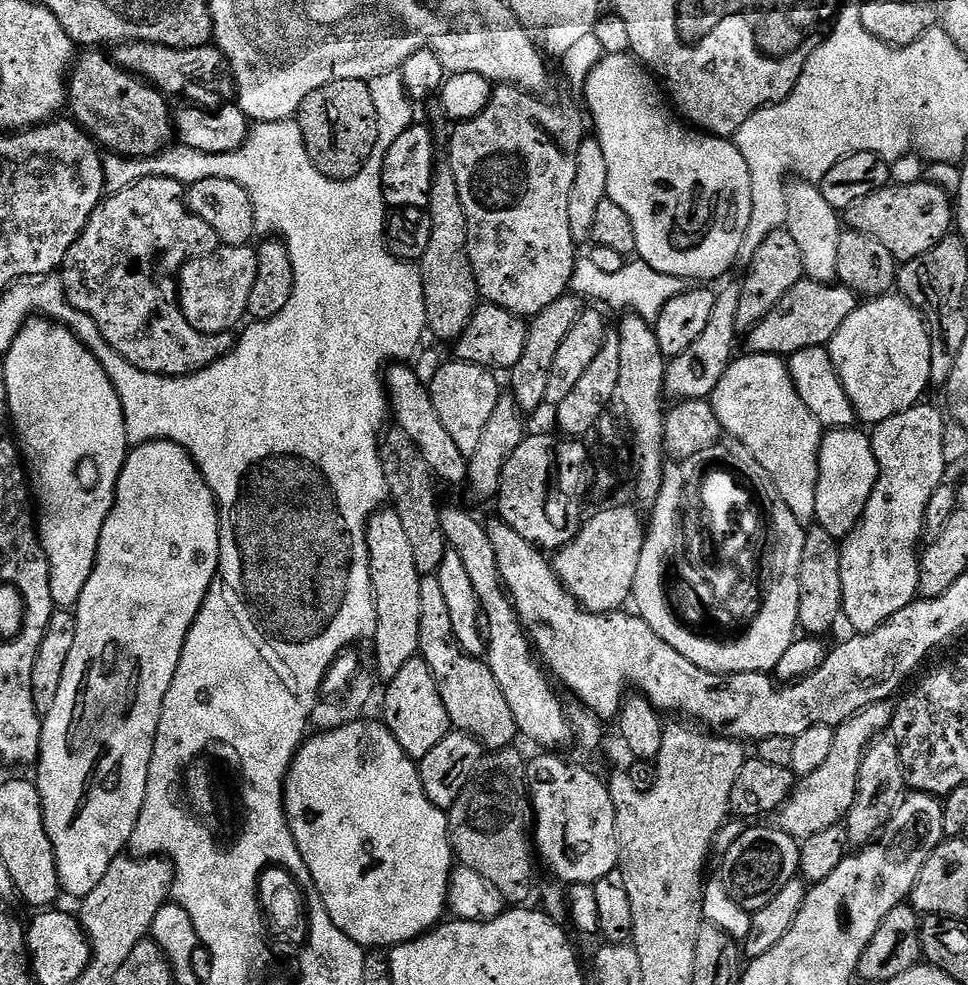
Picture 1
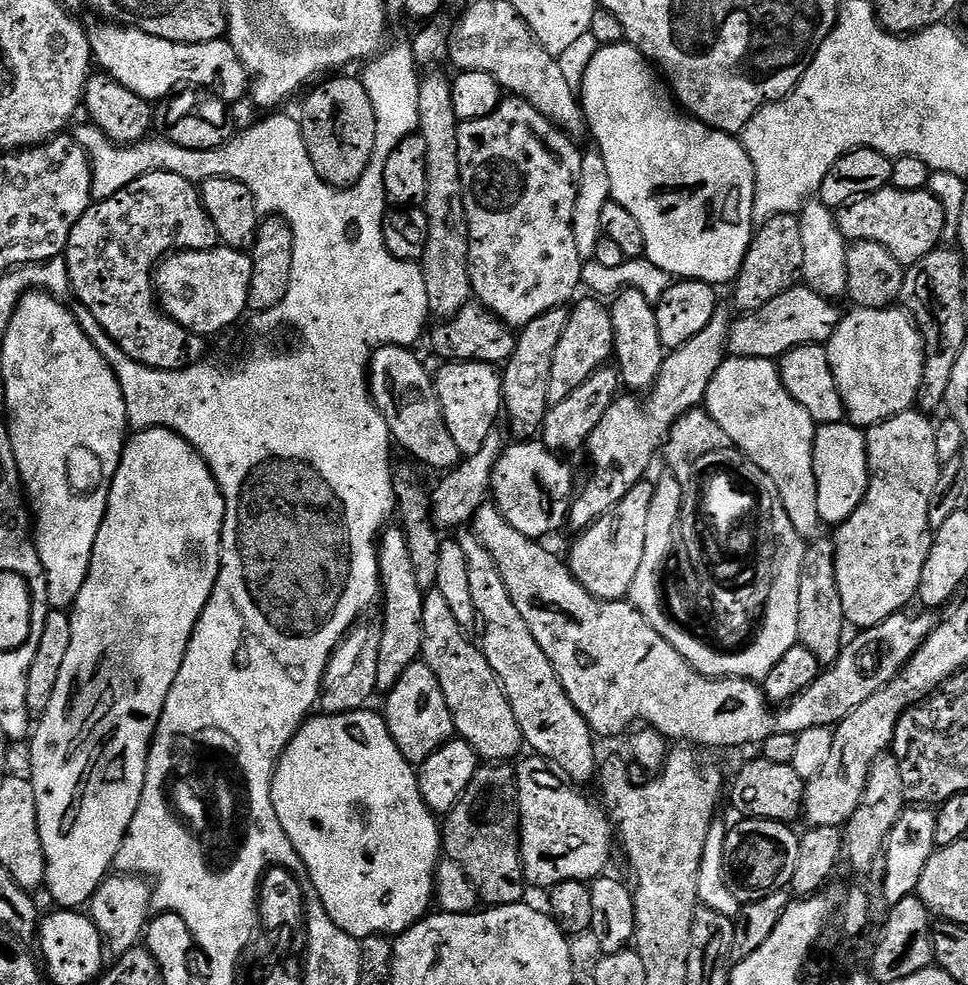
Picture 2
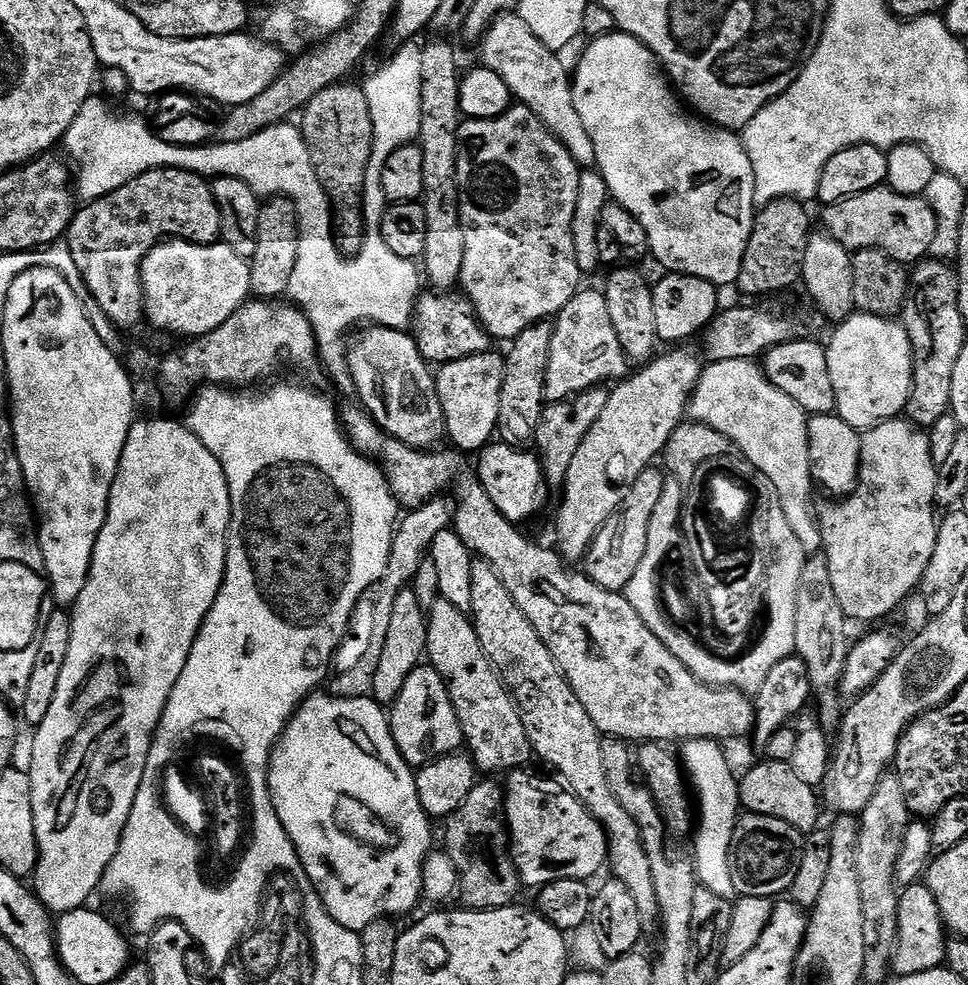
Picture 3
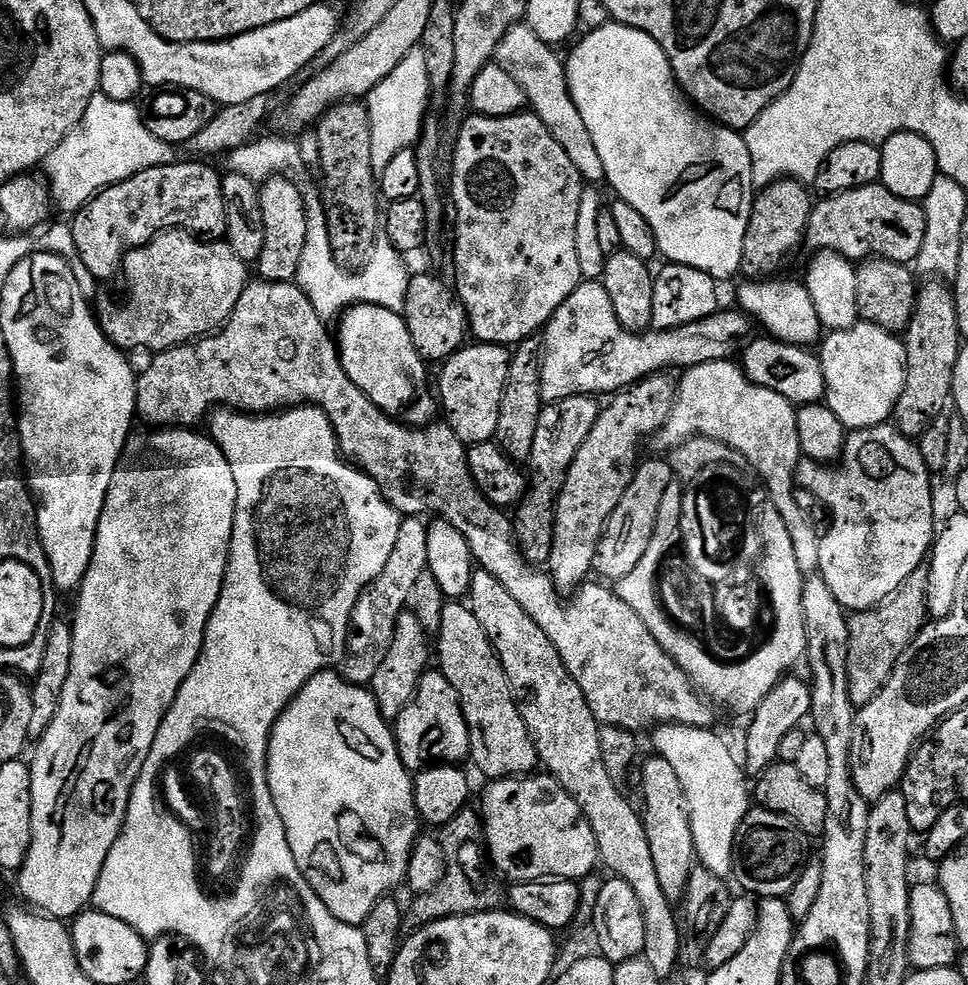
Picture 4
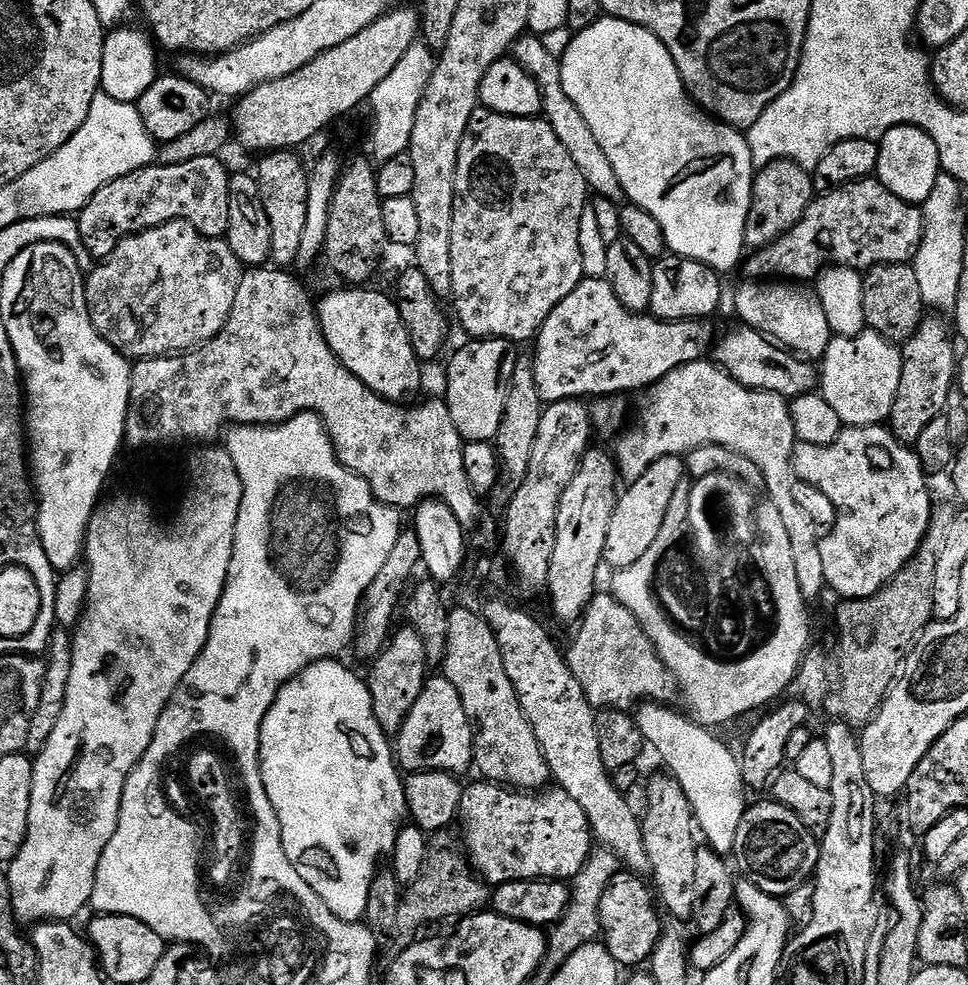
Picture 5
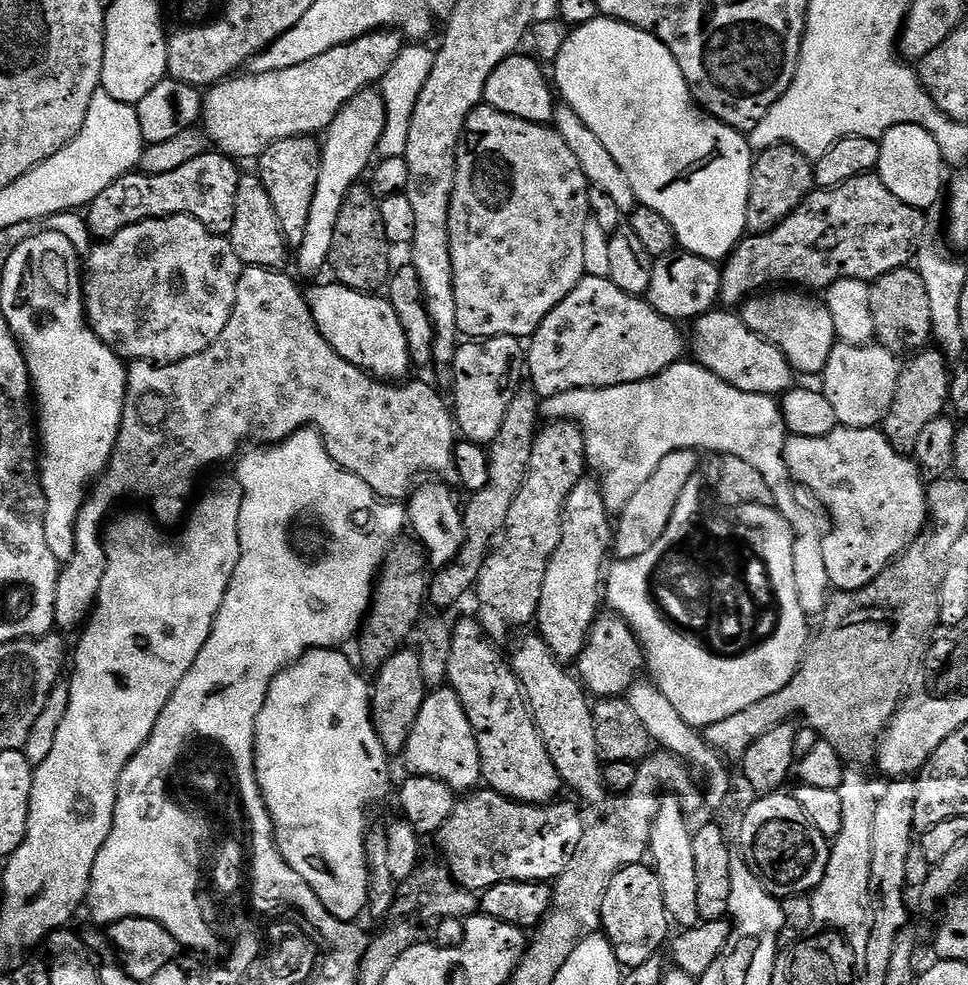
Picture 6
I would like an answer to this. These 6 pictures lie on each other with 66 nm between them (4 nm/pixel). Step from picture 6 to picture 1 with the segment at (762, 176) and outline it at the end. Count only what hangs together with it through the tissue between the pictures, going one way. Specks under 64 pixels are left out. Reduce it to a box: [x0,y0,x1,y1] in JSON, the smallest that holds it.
[736,227,805,334]

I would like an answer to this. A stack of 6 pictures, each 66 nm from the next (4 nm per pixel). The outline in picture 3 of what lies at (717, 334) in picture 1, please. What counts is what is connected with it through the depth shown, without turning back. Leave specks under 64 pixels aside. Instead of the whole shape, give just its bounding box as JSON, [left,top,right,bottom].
[555,350,702,561]

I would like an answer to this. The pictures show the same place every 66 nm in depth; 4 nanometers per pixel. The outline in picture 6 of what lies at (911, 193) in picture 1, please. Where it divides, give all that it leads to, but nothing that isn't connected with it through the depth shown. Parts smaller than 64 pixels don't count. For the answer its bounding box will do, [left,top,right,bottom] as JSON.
[720,174,925,306]

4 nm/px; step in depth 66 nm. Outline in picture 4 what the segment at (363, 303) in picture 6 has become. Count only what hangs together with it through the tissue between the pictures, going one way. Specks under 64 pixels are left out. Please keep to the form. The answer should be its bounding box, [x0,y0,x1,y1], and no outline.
[338,304,438,428]

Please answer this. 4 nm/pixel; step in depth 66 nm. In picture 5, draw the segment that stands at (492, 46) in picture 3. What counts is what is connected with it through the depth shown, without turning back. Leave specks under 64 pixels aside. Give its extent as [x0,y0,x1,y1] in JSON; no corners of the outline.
[511,34,625,201]

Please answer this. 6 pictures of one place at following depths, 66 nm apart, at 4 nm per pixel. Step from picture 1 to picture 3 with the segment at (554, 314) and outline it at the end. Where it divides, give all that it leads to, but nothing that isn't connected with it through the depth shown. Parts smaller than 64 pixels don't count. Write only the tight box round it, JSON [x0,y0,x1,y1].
[498,320,554,449]

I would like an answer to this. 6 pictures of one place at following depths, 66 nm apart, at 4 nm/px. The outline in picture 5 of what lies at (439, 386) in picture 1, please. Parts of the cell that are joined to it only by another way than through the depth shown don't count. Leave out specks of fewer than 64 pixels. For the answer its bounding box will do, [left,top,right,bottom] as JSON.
[446,338,518,442]

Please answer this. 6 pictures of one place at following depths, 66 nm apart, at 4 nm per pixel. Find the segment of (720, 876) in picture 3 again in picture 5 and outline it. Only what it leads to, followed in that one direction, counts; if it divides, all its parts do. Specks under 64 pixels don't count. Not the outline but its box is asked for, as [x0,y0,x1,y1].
[635,703,748,855]

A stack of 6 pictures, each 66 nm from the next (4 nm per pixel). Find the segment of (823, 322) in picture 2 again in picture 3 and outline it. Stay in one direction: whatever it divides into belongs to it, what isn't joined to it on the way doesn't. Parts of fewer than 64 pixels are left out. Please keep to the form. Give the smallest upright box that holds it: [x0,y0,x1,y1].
[702,308,813,362]

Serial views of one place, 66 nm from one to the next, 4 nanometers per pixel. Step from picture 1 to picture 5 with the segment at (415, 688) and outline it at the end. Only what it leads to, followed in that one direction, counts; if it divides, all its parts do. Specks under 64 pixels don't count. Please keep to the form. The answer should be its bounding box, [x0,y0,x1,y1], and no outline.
[394,674,474,774]

